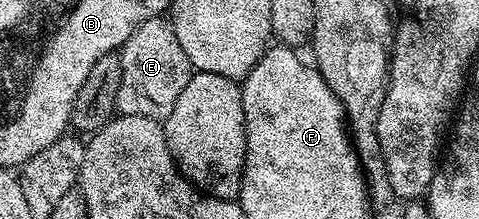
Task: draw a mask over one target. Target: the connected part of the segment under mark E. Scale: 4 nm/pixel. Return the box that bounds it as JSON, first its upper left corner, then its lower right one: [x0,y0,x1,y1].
[116,16,194,122]

